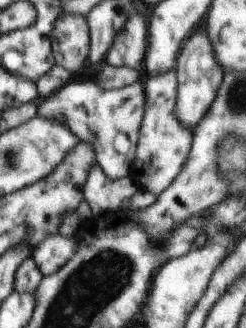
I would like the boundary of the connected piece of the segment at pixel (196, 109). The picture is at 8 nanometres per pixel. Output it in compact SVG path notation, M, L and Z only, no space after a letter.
M206 28L203 32L197 32L197 30L194 30L191 36L185 40L182 45L182 50L178 55L175 70L176 80L178 81L176 114L180 119L180 122L194 132L196 125L203 119L209 106L214 102L217 90L219 89L219 86L221 86L224 76L223 68L217 61L211 40L208 38Z

